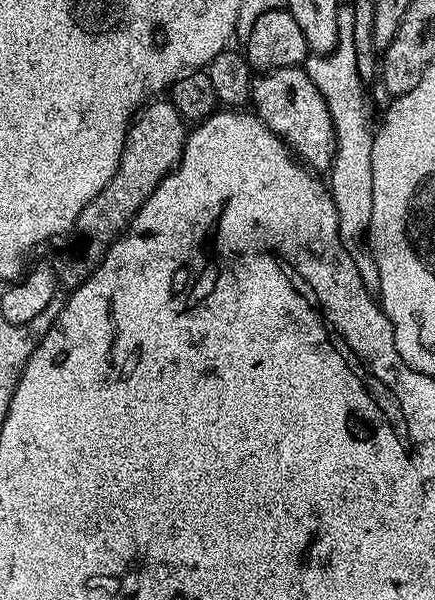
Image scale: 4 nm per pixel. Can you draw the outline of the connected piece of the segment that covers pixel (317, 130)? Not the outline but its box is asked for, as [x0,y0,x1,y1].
[250,66,336,173]

